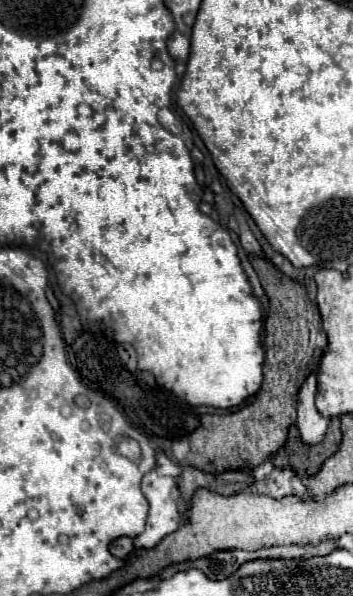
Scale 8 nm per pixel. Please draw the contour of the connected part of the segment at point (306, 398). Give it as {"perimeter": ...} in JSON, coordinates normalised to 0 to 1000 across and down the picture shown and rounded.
{"perimeter":[[[878,629],[844,659],[839,713],[861,747],[907,743],[924,733],[924,720],[929,720],[929,703],[918,703],[890,683],[890,666],[895,666],[895,633]]]}

